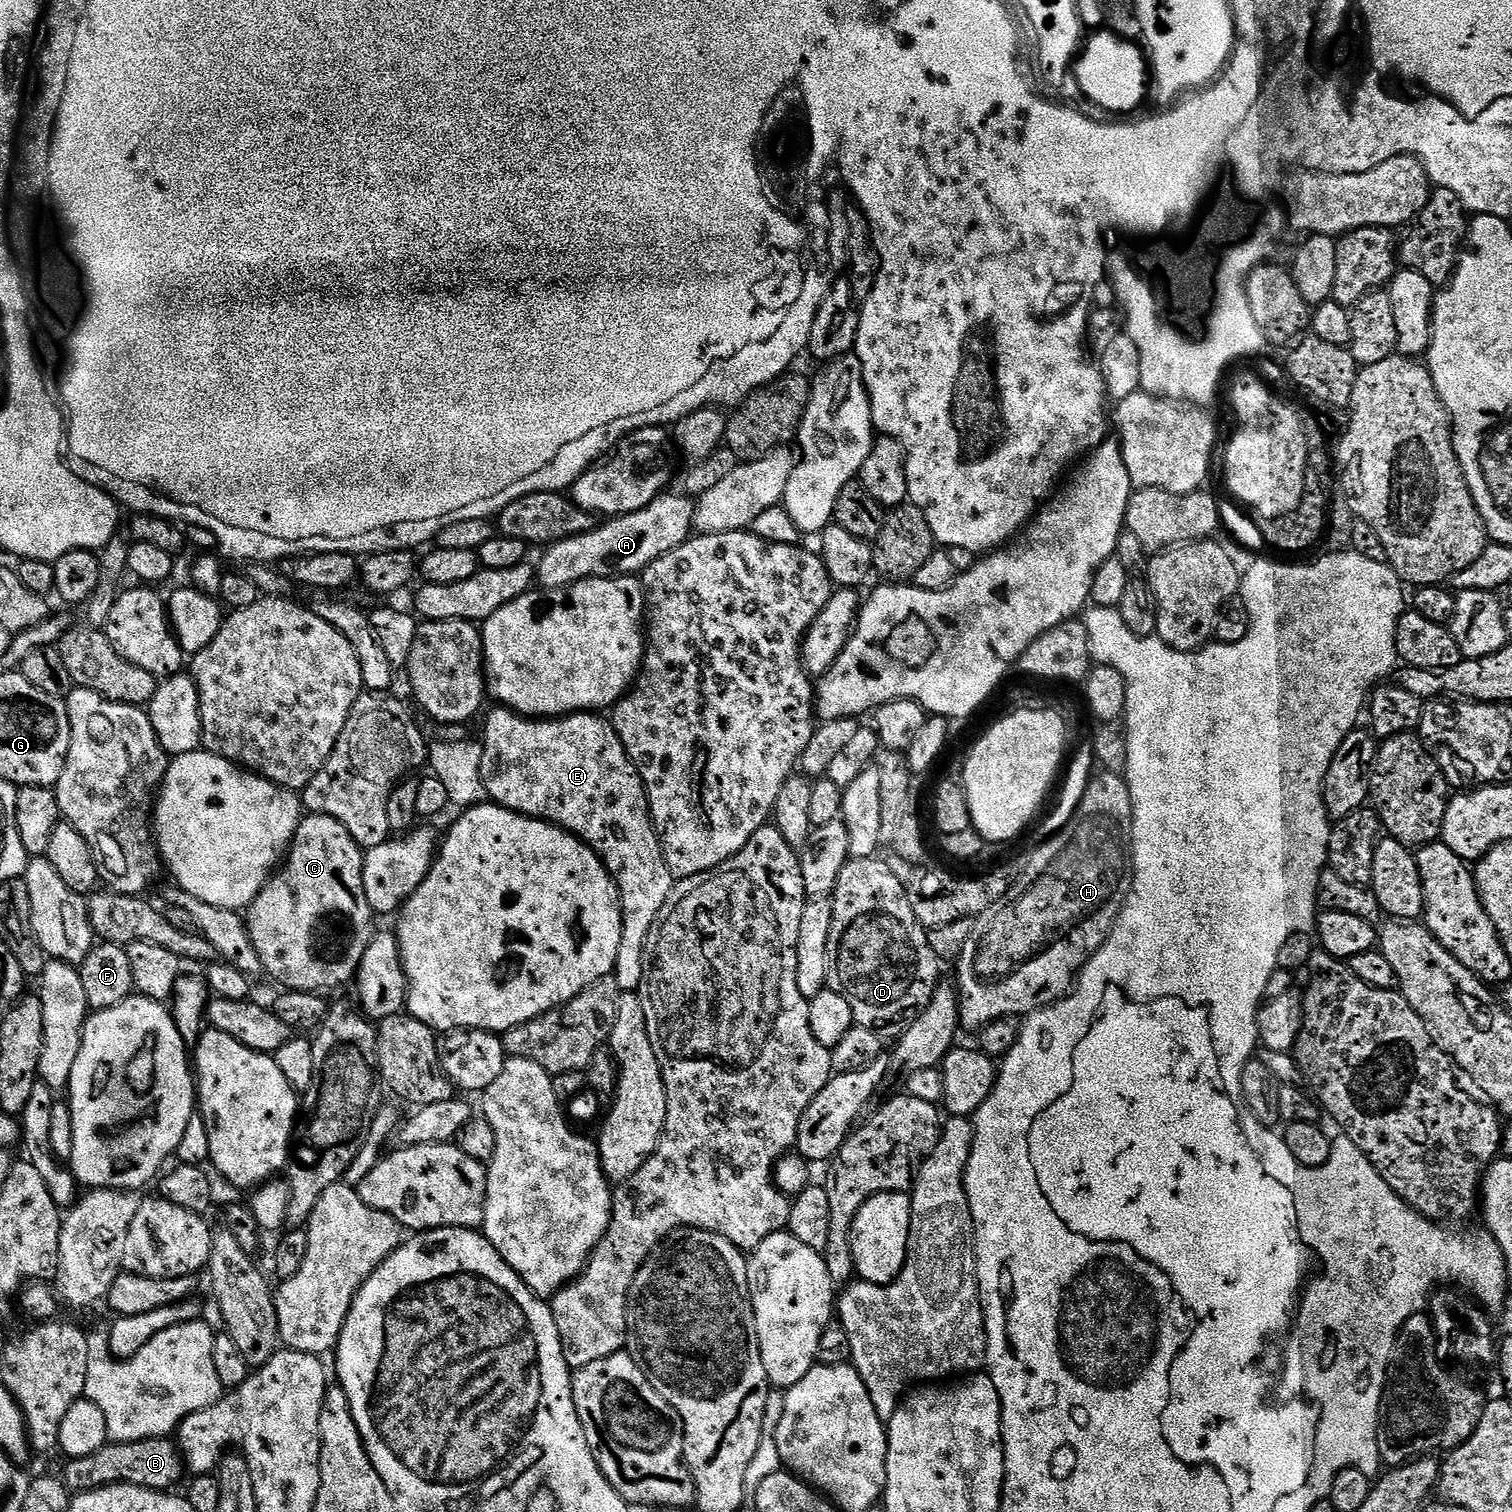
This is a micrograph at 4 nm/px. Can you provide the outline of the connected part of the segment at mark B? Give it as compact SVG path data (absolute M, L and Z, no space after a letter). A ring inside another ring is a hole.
M169 1437L135 1440L134 1443L110 1442L88 1456L69 1459L62 1478L69 1491L92 1492L112 1484L136 1485L152 1491L171 1491L186 1474L179 1447Z

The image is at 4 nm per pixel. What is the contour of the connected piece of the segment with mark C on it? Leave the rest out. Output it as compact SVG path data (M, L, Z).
M308 814L303 817L286 853L282 867L264 885L246 909L248 933L258 952L264 972L272 975L285 989L293 992L323 993L324 988L336 988L355 977L374 935L374 913L366 902L362 886L364 852L350 838L350 830L329 816Z

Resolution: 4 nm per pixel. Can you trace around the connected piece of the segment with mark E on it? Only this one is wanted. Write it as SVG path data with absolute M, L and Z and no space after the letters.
M503 706L493 707L488 721L484 724L484 740L482 739L483 752L481 754L480 774L483 790L487 799L493 804L499 804L501 808L508 808L511 812L518 812L522 816L531 816L533 820L547 820L549 824L559 824L567 827L574 836L579 836L585 844L591 844L592 849L600 855L600 861L606 866L606 870L612 875L617 890L620 892L620 913L622 914L622 946L618 946L618 958L616 959L615 977L621 992L639 993L644 973L644 947L648 941L650 930L654 922L660 919L660 913L668 907L672 900L674 877L668 868L664 852L660 849L660 839L656 837L656 829L652 826L652 811L648 808L648 794L644 791L644 783L640 780L631 758L626 754L618 734L612 729L611 723L604 720L600 714L573 714L559 718L525 718L510 708Z

